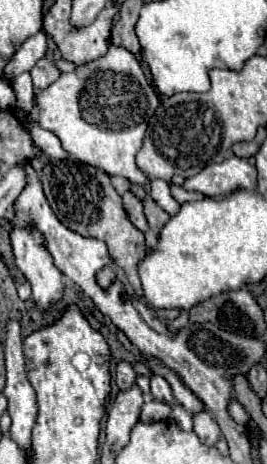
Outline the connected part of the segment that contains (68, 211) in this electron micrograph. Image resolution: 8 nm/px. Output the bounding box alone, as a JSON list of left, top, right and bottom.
[41,157,149,299]

